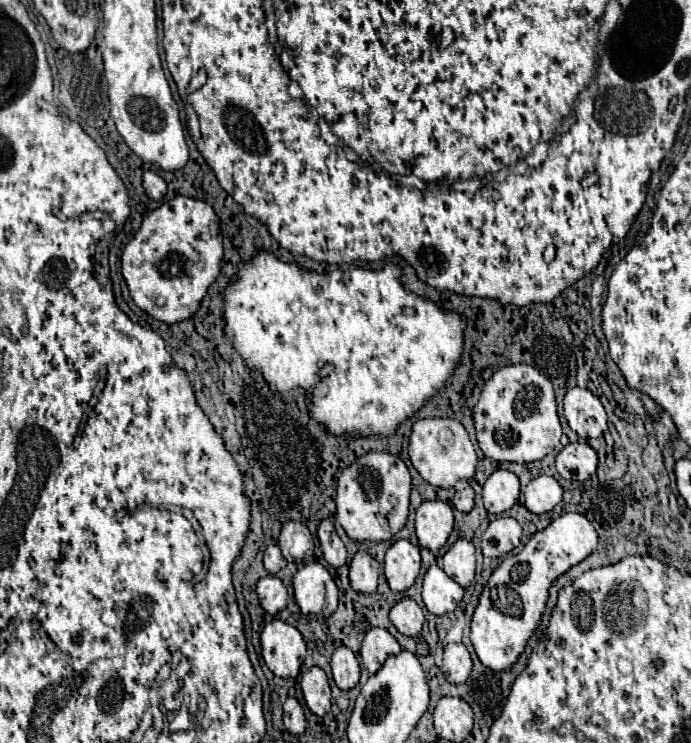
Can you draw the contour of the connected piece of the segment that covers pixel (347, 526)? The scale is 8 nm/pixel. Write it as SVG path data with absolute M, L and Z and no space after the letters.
M368 451L352 461L338 479L336 519L354 541L392 539L406 523L410 505L410 473L398 455Z

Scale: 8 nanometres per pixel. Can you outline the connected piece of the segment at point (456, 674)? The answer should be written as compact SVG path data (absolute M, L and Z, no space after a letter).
M450 643L444 647L444 659L440 665L448 683L464 683L472 671L472 659L462 643Z

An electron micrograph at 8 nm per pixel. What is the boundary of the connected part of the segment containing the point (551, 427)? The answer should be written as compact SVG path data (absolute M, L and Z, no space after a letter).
M526 363L496 369L474 405L474 427L482 453L494 461L532 463L542 459L554 451L562 435L552 383Z

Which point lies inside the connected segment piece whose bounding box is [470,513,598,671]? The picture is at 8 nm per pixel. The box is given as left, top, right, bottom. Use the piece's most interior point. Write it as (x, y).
(509, 609)

